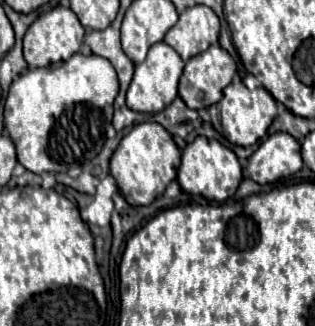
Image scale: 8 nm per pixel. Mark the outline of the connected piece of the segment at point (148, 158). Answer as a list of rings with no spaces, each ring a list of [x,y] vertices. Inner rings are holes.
[[[140,123],[126,133],[110,159],[110,175],[116,179],[116,185],[122,197],[132,205],[150,205],[158,195],[164,193],[170,181],[176,179],[180,167],[180,149],[174,143],[172,135],[160,123]]]

